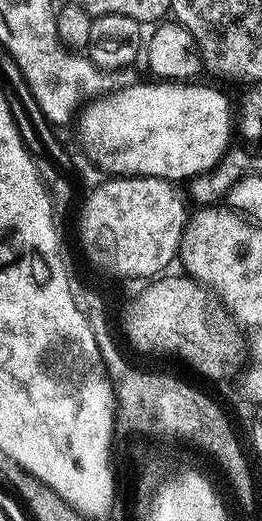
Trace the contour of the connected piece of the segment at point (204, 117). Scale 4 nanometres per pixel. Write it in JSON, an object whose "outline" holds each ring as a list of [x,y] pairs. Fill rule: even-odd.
{"outline":[[[151,81],[153,83],[137,83],[134,87],[129,85],[122,86],[122,93],[114,95],[112,99],[102,100],[94,99],[90,102],[89,111],[86,111],[85,117],[81,123],[81,136],[88,147],[89,155],[97,160],[102,167],[108,168],[109,171],[117,171],[121,177],[126,175],[138,175],[139,177],[159,177],[170,181],[188,181],[194,176],[211,170],[220,161],[222,155],[230,146],[229,140],[229,99],[221,91],[216,91],[213,87],[204,87],[200,81]]]}

